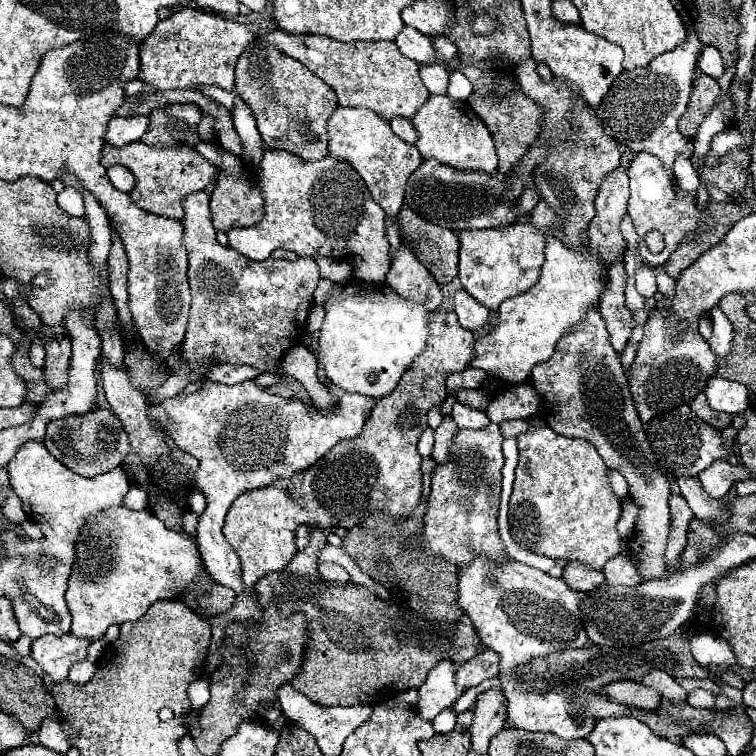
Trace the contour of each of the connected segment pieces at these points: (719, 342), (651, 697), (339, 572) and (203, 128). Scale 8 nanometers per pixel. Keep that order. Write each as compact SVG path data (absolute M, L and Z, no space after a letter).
M712 307L710 317L712 317L712 323L714 323L714 331L712 331L712 337L708 339L708 345L716 353L716 359L718 359L718 365L720 365L730 355L734 331L732 331L728 317L720 311L720 307Z
M636 681L608 683L602 689L602 693L620 705L628 705L628 707L636 707L636 709L654 711L660 705L660 693L642 683L636 683Z
M320 563L318 571L320 571L320 575L324 577L324 581L328 581L328 583L346 585L348 579L350 579L350 575L346 573L346 569L340 567L340 565L334 565L334 563Z
M202 117L202 123L198 125L198 133L200 133L200 137L202 137L202 141L212 141L214 139L214 129L212 129L212 119L210 117Z

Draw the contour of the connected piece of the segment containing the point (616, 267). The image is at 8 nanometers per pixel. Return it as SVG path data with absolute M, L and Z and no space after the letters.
M616 261L608 269L608 283L600 295L600 313L606 321L612 347L622 353L630 333L634 329L634 317L624 305L624 287L626 287L626 269L622 261Z

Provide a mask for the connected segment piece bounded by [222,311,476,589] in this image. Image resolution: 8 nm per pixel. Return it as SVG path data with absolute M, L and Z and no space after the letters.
M454 311L430 313L430 337L426 341L426 349L414 359L414 365L406 369L398 387L374 405L370 419L366 421L358 437L338 443L318 463L314 463L306 471L294 473L290 479L278 479L270 487L246 491L236 497L236 501L232 503L226 515L226 523L222 531L226 541L234 547L236 555L240 557L242 583L246 589L254 587L254 583L260 577L272 571L280 571L288 565L288 561L298 551L294 535L294 529L298 525L312 525L320 529L332 529L332 527L350 529L358 525L372 511L388 511L392 517L408 517L414 511L422 493L422 473L420 473L422 457L416 451L416 443L424 433L424 429L428 427L428 419L426 419L428 411L432 407L438 407L448 397L446 377L454 371L464 371L472 361L476 353L474 343L476 343L474 333L458 325L458 317Z

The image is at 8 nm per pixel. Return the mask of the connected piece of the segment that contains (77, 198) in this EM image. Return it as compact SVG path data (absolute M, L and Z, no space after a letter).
M72 187L64 189L62 193L58 193L58 205L60 205L68 215L72 215L72 217L82 217L82 215L84 215L84 199L82 199L82 195L80 195L76 189L72 189Z

